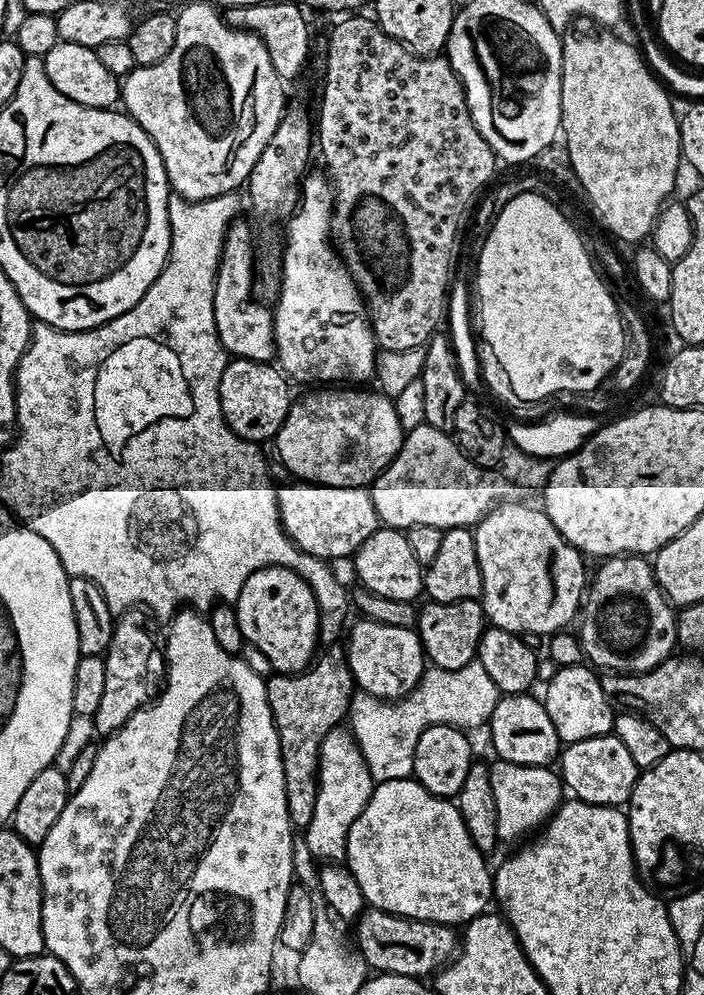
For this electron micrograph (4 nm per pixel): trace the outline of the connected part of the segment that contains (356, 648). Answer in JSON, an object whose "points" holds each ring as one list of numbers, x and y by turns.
{"points":[[360,618,346,639,346,651,355,687,379,700,398,700,410,695,426,671,424,643,415,627,384,625]]}

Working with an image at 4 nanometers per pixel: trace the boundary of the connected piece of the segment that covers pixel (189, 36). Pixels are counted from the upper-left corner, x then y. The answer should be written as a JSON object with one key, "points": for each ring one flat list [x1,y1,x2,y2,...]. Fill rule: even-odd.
{"points":[[211,3,209,5,186,5,176,16,178,34,174,34,174,46,170,49,170,54,166,54,166,58,162,58,162,62,157,64,137,66,130,75,123,77,122,80,123,111,136,120,138,126,142,126,142,130,146,130,146,134,154,142,168,175,169,189,175,195,187,200,209,200,227,192,236,192,239,189,239,184,241,187,247,181,250,170,254,170,254,162,258,162,258,154,262,154,262,150,266,150,266,142,270,142,270,134,274,134,278,122,286,111,286,103,284,104,285,85,282,83,280,75,274,70,267,46,254,33,246,32,242,28,233,28,227,19,221,13,219,16,218,13,220,12]]}

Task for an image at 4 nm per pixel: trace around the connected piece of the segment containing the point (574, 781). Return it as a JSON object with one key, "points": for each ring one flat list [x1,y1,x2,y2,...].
{"points":[[615,736,586,738,582,742,567,745,558,756,558,775,563,787,568,788,573,797,587,804,597,804,607,808,620,808,627,805,636,785,638,769,634,758,630,758,626,746]]}

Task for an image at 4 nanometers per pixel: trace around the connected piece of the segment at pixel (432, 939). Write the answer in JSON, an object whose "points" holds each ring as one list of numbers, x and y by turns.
{"points":[[371,906,365,907,356,917,354,927,355,947,365,958,369,969,376,974,428,978,449,963,458,948,458,932,455,927,431,924,425,920,407,920,404,916,395,916]]}

